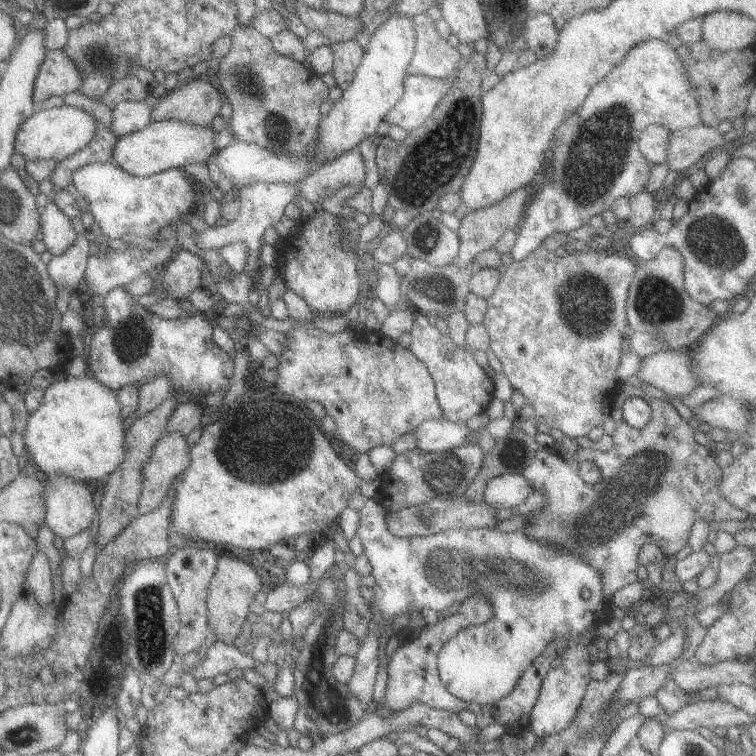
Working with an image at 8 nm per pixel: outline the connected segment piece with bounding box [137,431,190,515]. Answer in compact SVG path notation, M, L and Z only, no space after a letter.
M180 432L163 435L143 467L143 484L137 503L140 515L153 512L164 501L176 478L189 466L190 447Z

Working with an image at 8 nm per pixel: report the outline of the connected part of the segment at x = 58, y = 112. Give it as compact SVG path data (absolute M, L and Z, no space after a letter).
M65 104L50 109L36 110L17 131L15 152L25 160L54 159L58 162L83 150L95 136L97 121L88 111Z

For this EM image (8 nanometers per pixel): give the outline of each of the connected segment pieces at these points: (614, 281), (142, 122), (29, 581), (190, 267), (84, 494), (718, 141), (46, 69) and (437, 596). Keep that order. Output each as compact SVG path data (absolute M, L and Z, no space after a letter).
M541 245L523 260L508 264L506 272L504 272L504 276L501 276L501 280L496 286L494 293L485 299L487 312L482 324L489 337L489 349L492 350L502 363L503 374L510 381L514 391L517 390L534 407L536 416L546 422L551 429L558 429L560 432L563 432L570 444L579 436L587 436L592 428L603 425L604 421L610 417L611 407L620 387L620 382L618 382L615 376L616 368L619 366L619 361L623 356L621 352L622 342L628 331L626 321L627 295L638 263L635 259L629 260L626 256L616 254L612 249L600 250L597 247L593 247L591 250L570 252L568 256L558 258L556 254L548 251L544 245Z
M125 101L112 109L111 132L118 138L145 128L151 120L152 108L145 101Z
M38 550L32 558L23 590L24 593L32 592L40 605L49 604L53 600L53 577L48 556L44 552Z
M176 250L164 267L159 281L167 294L176 300L187 298L191 291L201 287L204 262L186 250Z
M42 474L43 502L45 507L44 523L62 540L75 536L91 526L92 516L96 514L93 502L93 489L64 475Z
M700 125L681 129L669 135L666 164L678 174L691 172L706 154L720 151L726 143L717 127Z
M63 49L50 50L40 66L33 89L33 102L40 103L51 97L64 97L77 92L83 76L73 59Z
M372 497L365 501L364 508L359 512L356 536L362 541L363 554L370 564L370 575L374 582L371 587L372 600L368 602L372 622L354 657L354 675L346 685L350 694L366 706L373 700L373 687L381 664L379 641L383 625L387 627L390 620L400 614L416 615L424 608L442 614L451 605L461 604L474 593L479 593L492 604L492 619L485 624L471 625L460 630L460 633L442 646L437 655L440 681L454 697L494 708L497 701L511 692L512 686L516 685L524 670L543 654L544 648L554 640L561 639L566 642L566 647L559 655L562 664L558 668L551 669L542 680L540 695L529 713L530 724L527 730L535 734L539 740L565 730L576 717L586 688L592 680L590 675L592 662L588 650L591 644L587 645L582 636L584 637L587 632L594 633L600 625L613 618L612 604L604 597L601 573L584 561L580 555L561 551L554 545L531 538L517 530L503 532L494 527L472 527L449 529L424 537L396 537L388 532L385 516L385 509Z

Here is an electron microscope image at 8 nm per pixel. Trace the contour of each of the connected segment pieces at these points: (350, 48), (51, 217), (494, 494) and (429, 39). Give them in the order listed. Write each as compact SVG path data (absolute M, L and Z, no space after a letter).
M354 39L332 43L329 48L333 53L331 75L336 79L337 86L344 91L362 61L364 50Z
M51 202L40 210L40 226L44 244L52 256L63 254L77 238L71 220Z
M521 473L502 474L487 483L483 500L497 509L522 509L532 492L531 483Z
M419 13L411 18L415 31L415 52L409 63L407 75L424 75L444 79L450 77L464 57L436 30L435 18Z

